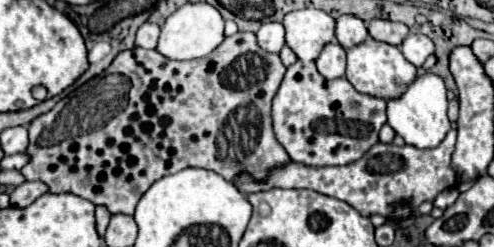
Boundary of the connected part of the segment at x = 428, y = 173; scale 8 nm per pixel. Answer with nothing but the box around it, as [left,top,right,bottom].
[235,130,457,216]

